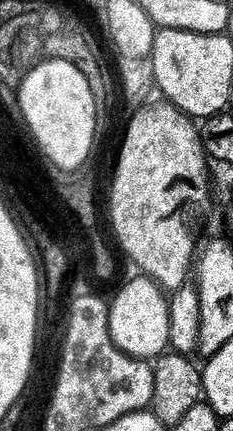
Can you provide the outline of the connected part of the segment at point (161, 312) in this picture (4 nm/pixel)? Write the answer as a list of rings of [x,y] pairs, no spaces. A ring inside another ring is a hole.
[[[137,277],[118,291],[114,304],[109,304],[108,320],[110,340],[132,360],[154,361],[167,354],[170,343],[171,304],[168,295],[149,277]]]

